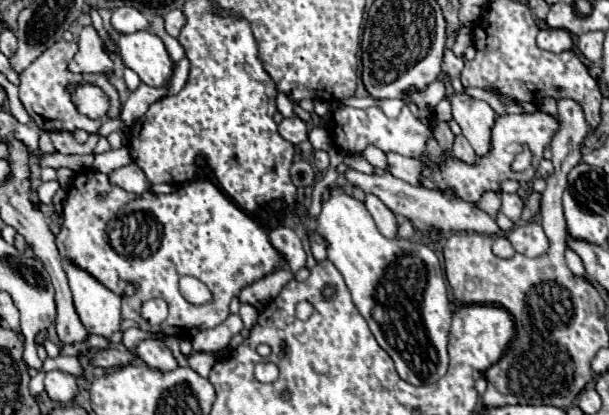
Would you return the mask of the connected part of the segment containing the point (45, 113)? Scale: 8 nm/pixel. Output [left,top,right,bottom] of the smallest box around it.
[18,40,120,134]

